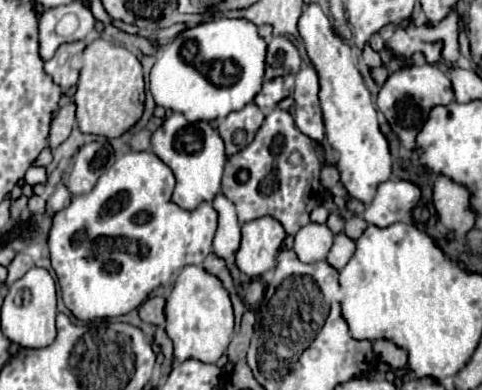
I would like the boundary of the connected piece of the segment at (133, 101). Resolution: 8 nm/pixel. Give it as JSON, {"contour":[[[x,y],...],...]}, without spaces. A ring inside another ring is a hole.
{"contour":[[[96,40],[84,50],[84,64],[76,84],[76,120],[84,134],[120,138],[144,114],[144,78],[142,64],[124,46]]]}

